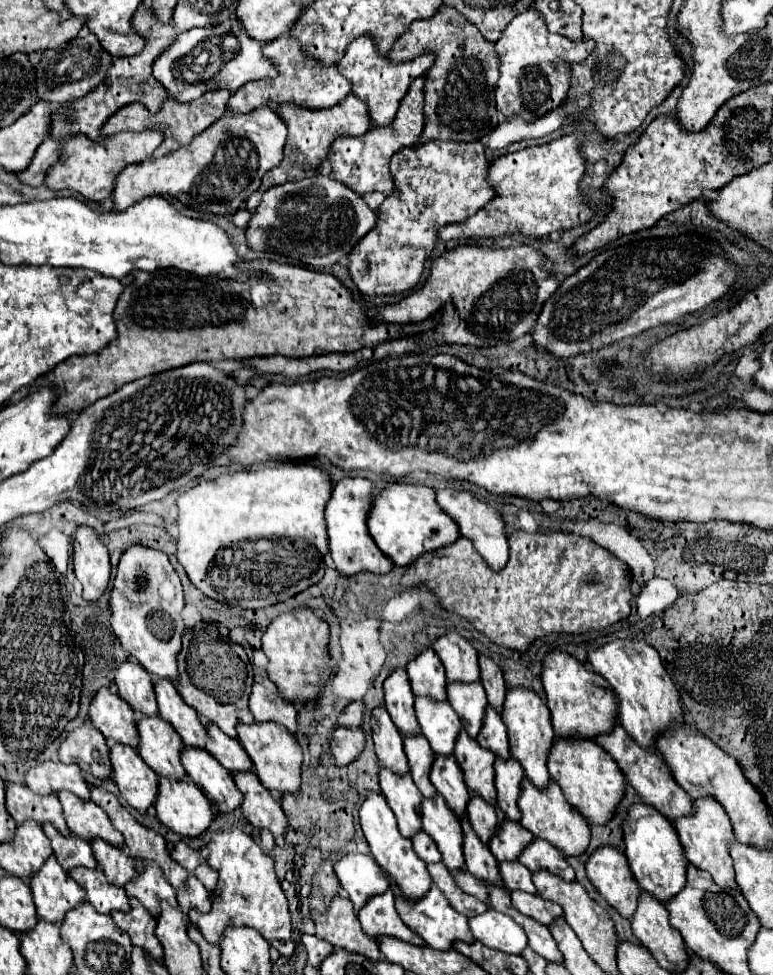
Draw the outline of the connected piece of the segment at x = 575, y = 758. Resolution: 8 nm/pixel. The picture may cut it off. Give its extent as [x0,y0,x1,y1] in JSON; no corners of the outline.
[548,737,626,825]

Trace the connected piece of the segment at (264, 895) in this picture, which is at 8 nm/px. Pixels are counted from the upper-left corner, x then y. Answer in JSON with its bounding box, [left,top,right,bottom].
[188,825,294,957]

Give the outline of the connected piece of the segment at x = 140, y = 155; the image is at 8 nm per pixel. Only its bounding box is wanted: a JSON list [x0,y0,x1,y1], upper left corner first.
[46,129,164,201]

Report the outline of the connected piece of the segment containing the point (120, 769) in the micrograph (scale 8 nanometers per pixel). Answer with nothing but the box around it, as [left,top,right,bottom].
[110,743,158,813]

